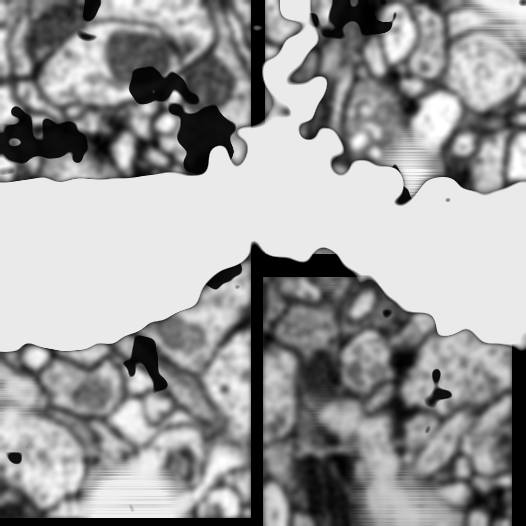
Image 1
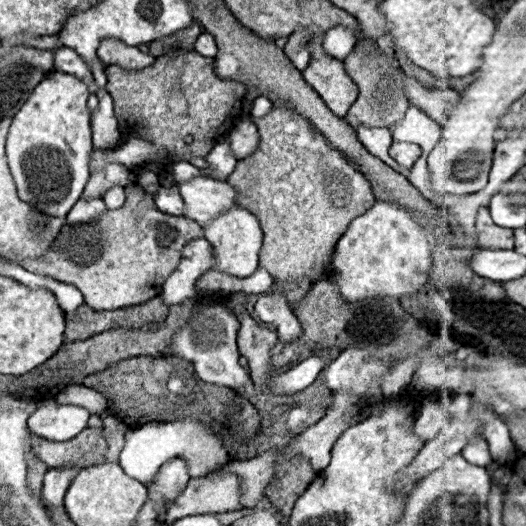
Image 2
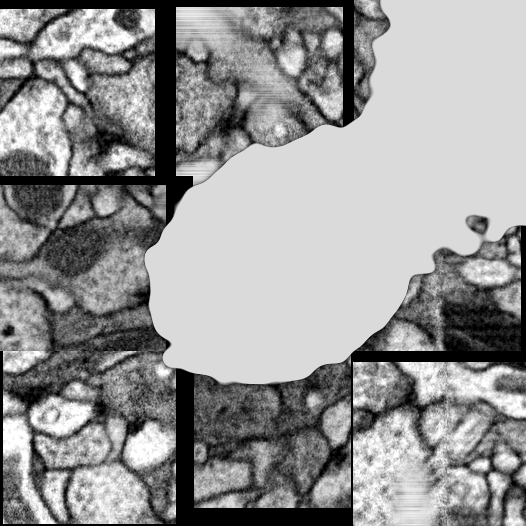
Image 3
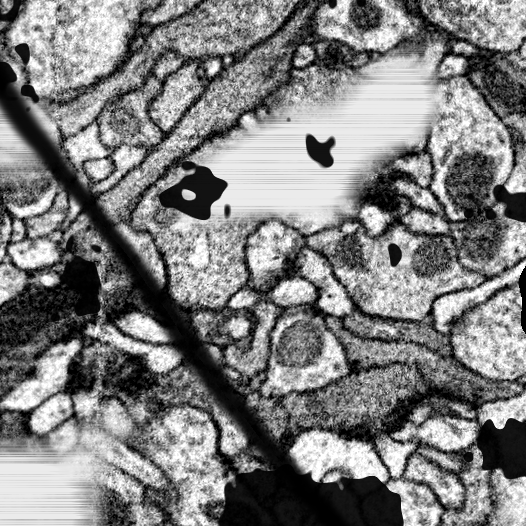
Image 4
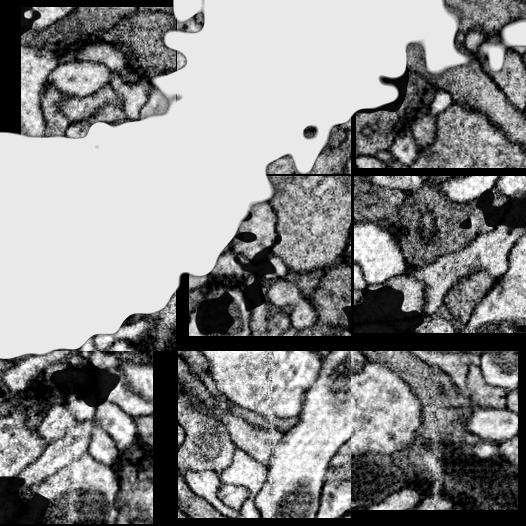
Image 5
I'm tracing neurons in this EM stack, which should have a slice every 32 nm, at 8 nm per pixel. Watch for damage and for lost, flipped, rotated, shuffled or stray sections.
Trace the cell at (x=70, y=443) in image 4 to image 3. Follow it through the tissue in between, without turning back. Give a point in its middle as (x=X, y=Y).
(x=482, y=465)

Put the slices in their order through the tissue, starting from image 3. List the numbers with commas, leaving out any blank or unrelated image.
3, 1, 2, 5, 4

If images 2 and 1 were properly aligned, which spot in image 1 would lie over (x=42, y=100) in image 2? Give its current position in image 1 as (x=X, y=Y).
(x=63, y=61)

